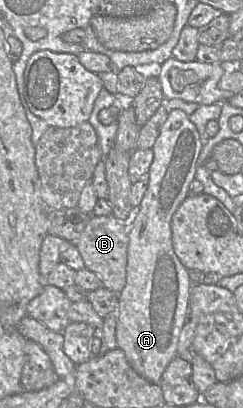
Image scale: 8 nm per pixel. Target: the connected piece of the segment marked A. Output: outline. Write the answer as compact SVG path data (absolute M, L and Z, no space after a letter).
M180 109L168 112L153 146L148 188L128 223L126 284L118 298L117 347L124 352L131 367L154 384L160 384L165 368L178 355L179 335L189 317L193 284L189 270L174 252L171 220L188 197L202 147L198 130L189 116Z

